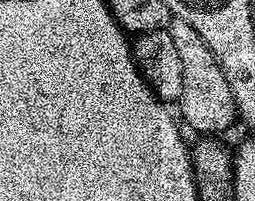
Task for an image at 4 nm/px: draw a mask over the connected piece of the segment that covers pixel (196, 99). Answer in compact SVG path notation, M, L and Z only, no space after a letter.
M173 20L170 32L174 39L174 48L178 51L178 60L182 62L182 95L178 102L179 116L184 116L183 124L193 129L196 135L224 135L228 128L237 124L236 104L230 83L222 75L222 67L214 59L210 47L202 43L202 35L190 27L190 23Z

